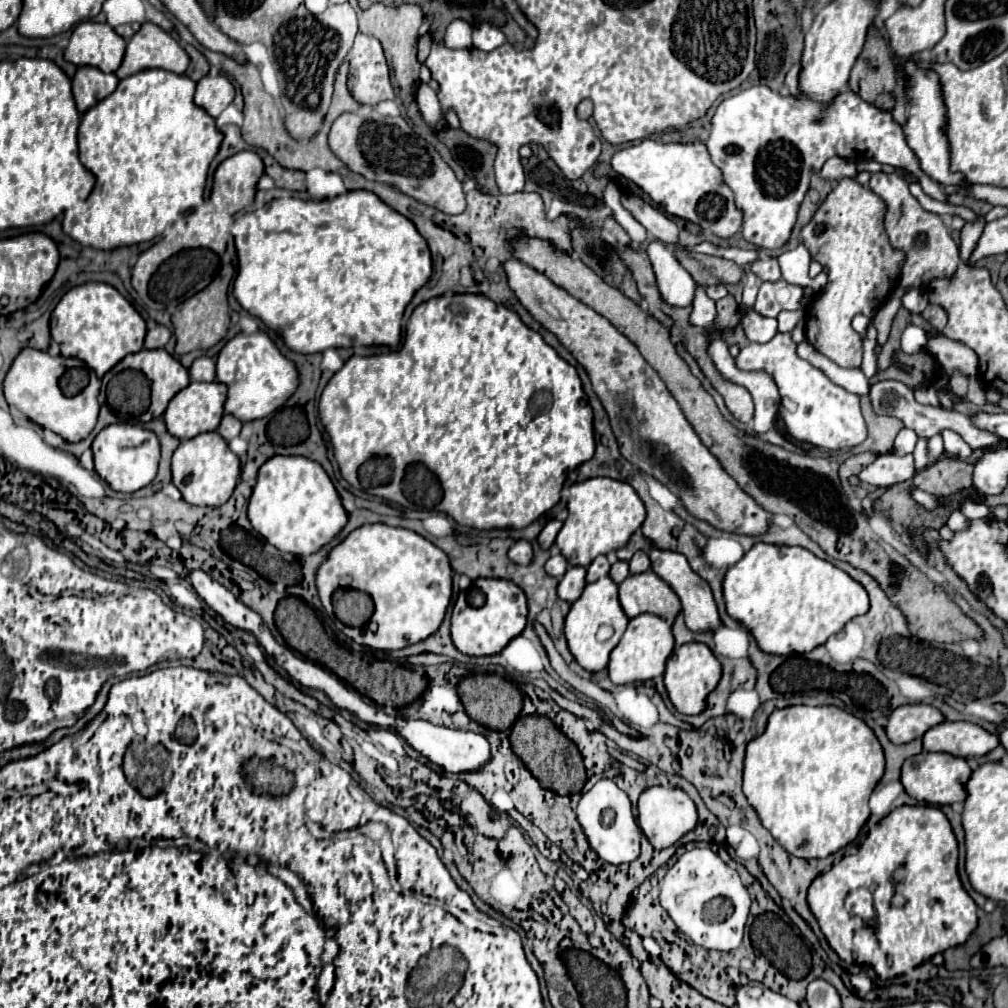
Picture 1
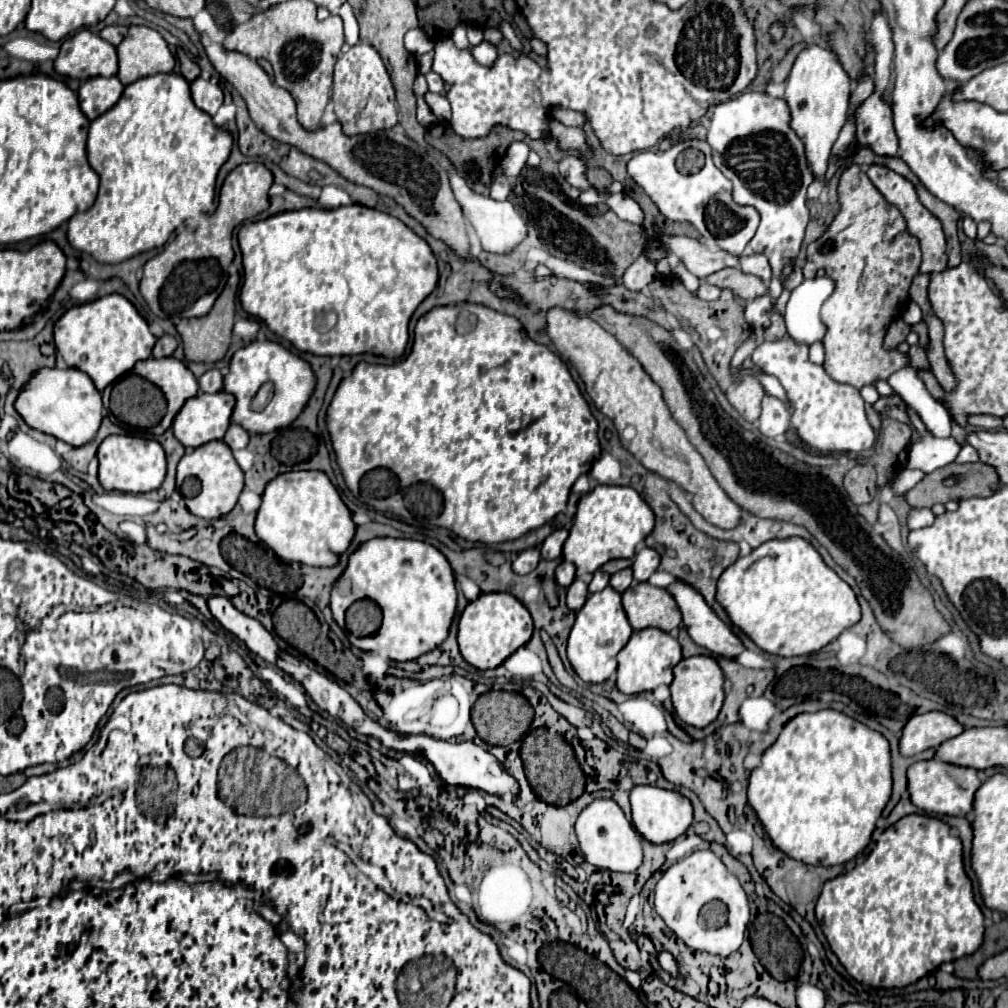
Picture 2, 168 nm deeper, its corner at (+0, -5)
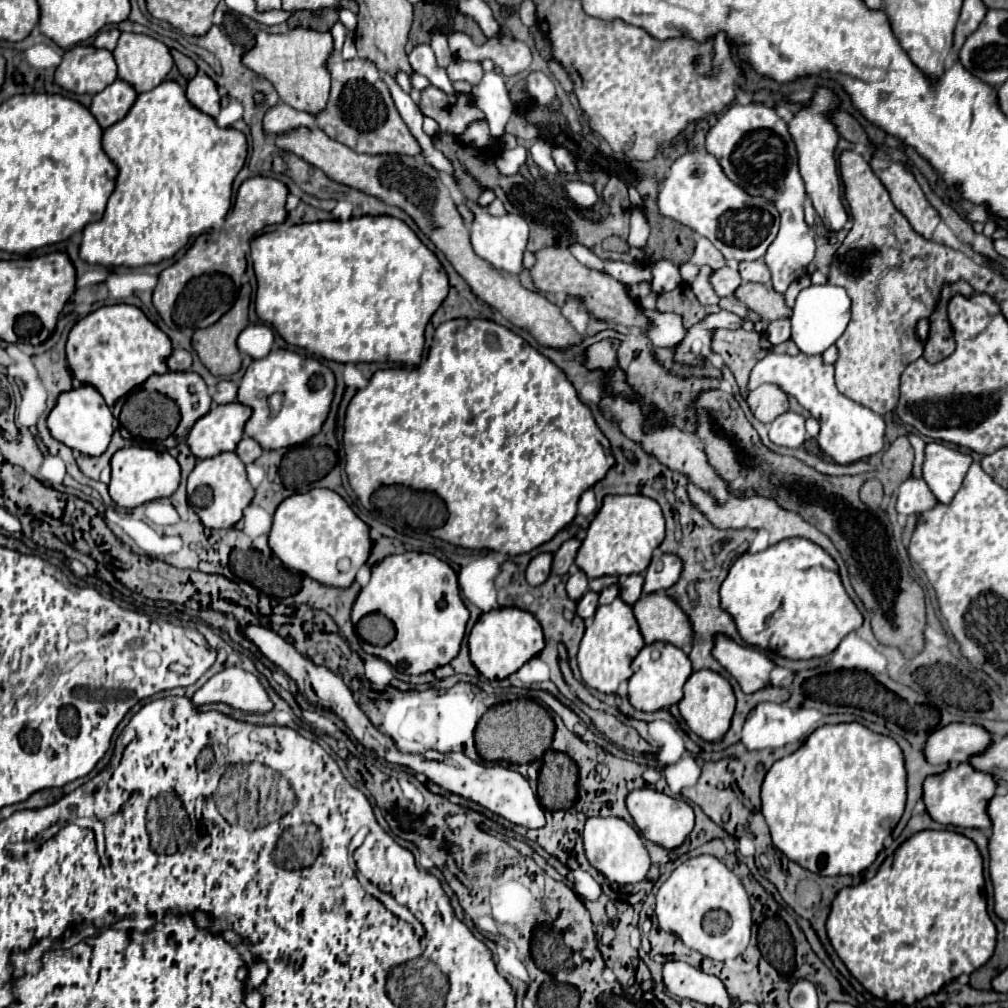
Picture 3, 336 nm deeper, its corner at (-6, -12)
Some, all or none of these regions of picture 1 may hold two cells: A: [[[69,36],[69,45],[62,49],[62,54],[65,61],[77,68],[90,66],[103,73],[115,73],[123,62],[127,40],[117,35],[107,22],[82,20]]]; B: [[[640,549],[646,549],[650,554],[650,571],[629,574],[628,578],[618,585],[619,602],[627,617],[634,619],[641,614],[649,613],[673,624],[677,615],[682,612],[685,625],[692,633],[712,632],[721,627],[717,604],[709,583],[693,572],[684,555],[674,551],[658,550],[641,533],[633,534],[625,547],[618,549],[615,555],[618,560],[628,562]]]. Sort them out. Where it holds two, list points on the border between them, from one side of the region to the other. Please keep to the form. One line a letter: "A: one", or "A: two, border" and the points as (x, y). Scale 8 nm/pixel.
A: one
B: two, border (650, 570), (652, 569), (668, 584), (678, 597), (682, 611)

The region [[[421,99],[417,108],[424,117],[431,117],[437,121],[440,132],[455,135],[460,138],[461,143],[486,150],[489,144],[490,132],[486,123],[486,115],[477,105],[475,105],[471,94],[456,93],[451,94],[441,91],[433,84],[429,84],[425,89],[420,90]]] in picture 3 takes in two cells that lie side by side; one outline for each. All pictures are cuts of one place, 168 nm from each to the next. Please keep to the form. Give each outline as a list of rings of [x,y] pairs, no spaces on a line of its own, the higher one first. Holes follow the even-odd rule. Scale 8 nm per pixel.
[[[433,84],[420,92],[421,99],[417,108],[422,116],[437,121],[440,132],[460,138],[471,123],[486,121],[485,113],[475,105],[471,94],[448,94]]]
[[[475,121],[471,123],[463,135],[460,136],[461,143],[486,150],[489,144],[490,132],[486,121]]]

